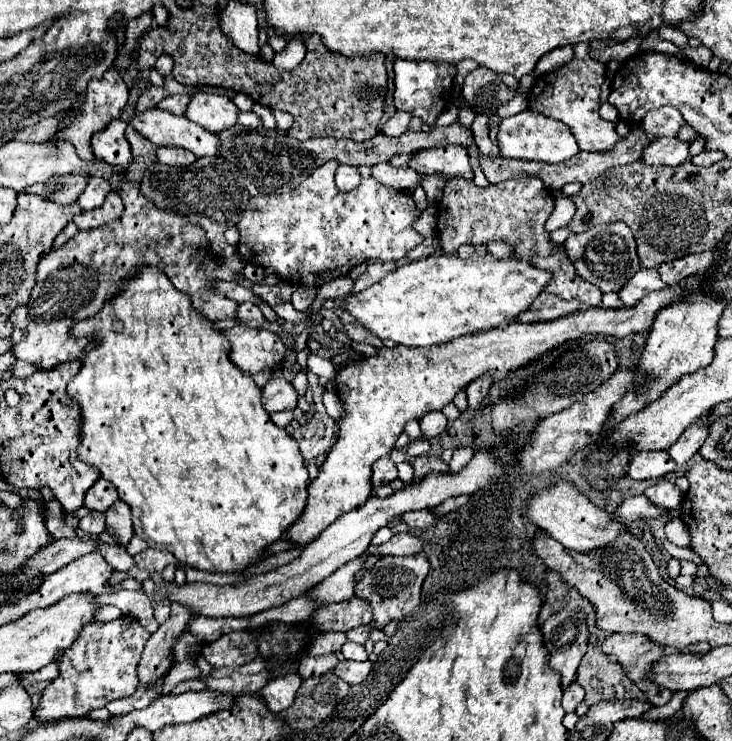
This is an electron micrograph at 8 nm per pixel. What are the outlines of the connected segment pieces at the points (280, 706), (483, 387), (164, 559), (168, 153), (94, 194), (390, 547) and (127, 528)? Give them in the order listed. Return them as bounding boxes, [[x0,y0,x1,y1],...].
[[260,673,302,713],[466,373,492,411],[112,549,178,585],[156,147,196,167],[76,179,110,211],[368,533,424,555],[104,499,134,547]]

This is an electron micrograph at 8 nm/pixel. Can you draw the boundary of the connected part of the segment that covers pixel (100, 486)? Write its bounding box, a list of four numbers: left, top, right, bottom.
[84,477,118,513]

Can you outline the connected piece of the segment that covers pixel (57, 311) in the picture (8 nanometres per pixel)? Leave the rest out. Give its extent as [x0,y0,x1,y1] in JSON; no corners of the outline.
[10,179,244,371]

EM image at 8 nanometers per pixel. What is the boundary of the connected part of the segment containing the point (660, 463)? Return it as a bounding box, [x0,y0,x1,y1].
[628,451,676,479]

